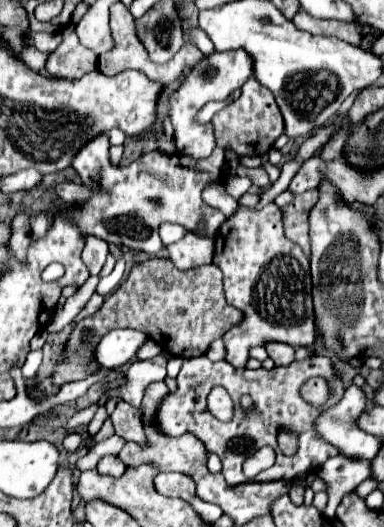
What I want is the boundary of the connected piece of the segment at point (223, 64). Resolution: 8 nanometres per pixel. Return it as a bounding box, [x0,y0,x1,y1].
[169,51,253,159]

